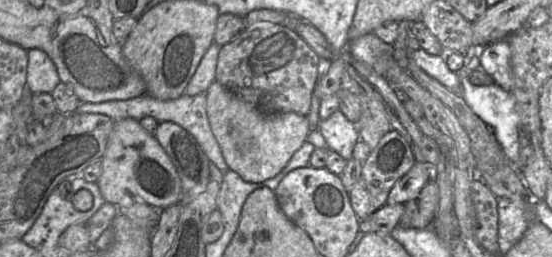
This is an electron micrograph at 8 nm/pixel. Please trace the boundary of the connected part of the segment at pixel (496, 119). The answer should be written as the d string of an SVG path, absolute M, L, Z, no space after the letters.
M474 48L474 50L465 52L464 65L456 72L460 82L460 95L470 109L492 129L510 164L517 170L519 161L518 115L512 94L496 84L476 86L469 80L471 71L480 66L479 49Z

